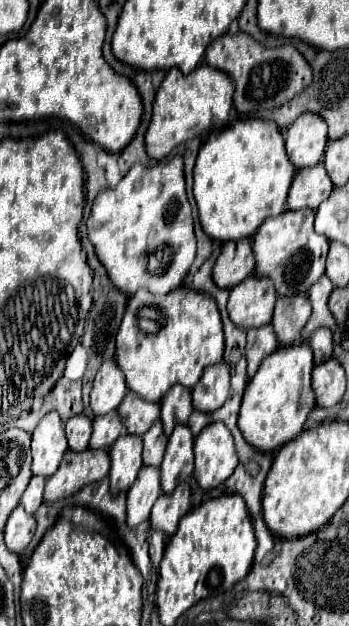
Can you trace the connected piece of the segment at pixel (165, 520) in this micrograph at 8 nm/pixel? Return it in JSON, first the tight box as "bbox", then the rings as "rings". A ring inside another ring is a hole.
{"bbox":[149,482,191,536],"rings":[[[183,482],[175,488],[173,494],[161,494],[153,506],[149,524],[151,528],[159,528],[159,532],[167,532],[167,536],[173,536],[177,532],[179,520],[189,512],[191,508],[191,490],[189,484]]]}

